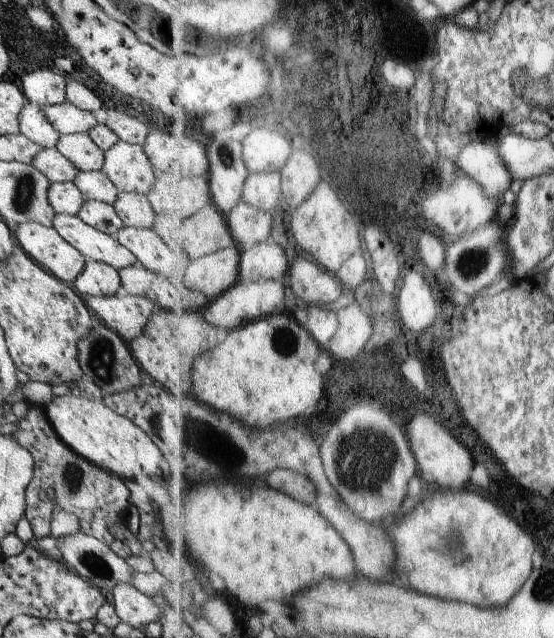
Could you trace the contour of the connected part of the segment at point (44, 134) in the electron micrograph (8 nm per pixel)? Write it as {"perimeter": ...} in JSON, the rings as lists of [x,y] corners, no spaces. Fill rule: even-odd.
{"perimeter":[[[26,103],[19,111],[19,131],[27,139],[44,148],[52,148],[60,138],[60,133],[49,123],[39,105]]]}

